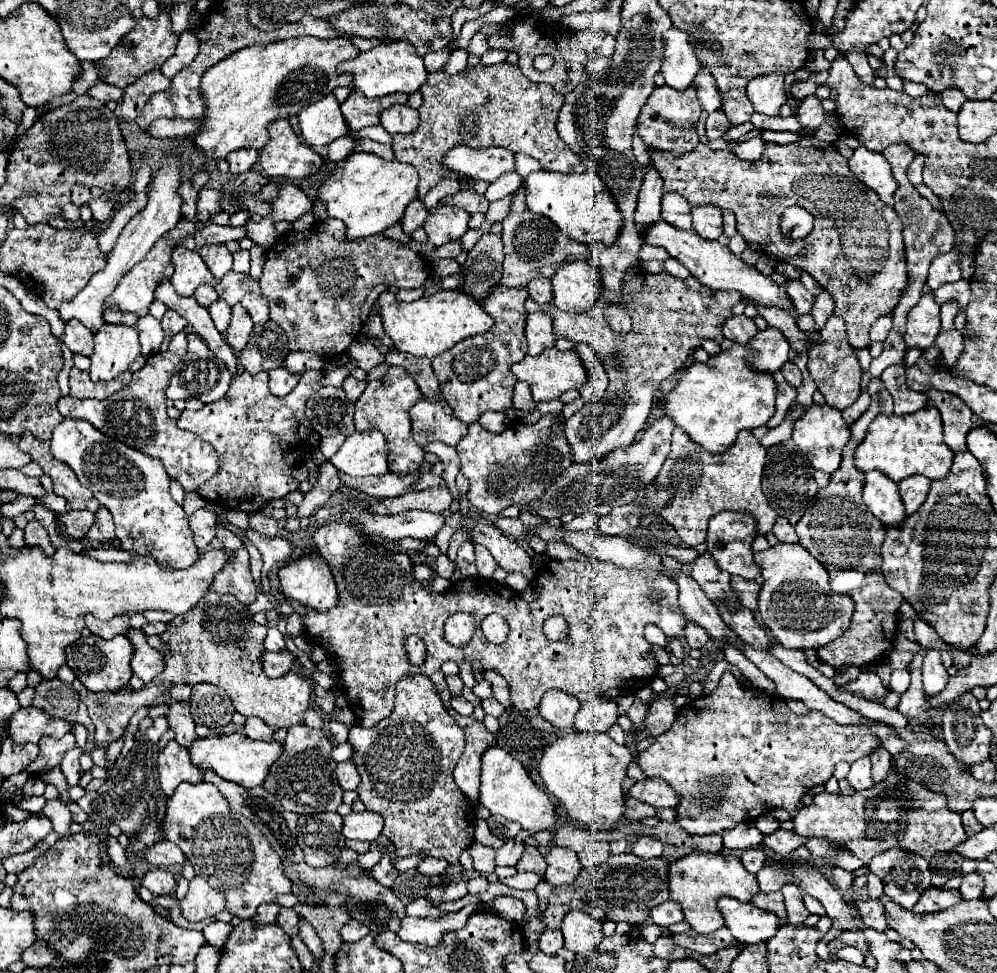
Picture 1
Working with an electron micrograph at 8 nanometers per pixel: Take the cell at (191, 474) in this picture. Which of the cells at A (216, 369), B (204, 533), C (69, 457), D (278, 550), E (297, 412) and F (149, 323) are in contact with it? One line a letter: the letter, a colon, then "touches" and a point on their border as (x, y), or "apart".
A: touches (177, 364)
B: apart
C: touches (123, 443)
D: apart
E: touches (205, 441)
F: touches (157, 352)

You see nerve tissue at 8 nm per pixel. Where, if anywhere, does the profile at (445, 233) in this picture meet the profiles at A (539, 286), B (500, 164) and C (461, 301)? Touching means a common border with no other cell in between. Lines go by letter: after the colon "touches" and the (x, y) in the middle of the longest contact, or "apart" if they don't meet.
A: apart
B: apart
C: apart

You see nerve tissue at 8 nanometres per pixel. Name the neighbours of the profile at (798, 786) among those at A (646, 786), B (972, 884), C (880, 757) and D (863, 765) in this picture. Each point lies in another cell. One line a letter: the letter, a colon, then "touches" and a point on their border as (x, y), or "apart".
A: touches (669, 785)
B: apart
C: touches (875, 750)
D: touches (859, 758)

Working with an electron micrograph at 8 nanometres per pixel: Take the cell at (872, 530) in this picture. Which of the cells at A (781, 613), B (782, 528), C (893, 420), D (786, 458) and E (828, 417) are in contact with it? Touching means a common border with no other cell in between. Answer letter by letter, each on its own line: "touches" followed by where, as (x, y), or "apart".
A: touches (807, 551)
B: touches (796, 533)
C: touches (863, 440)
D: touches (808, 507)
E: touches (843, 448)

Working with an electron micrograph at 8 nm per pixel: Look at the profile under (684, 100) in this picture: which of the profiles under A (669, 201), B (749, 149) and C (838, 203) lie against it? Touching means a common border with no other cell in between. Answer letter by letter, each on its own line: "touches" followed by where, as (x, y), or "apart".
A: apart
B: apart
C: touches (670, 151)

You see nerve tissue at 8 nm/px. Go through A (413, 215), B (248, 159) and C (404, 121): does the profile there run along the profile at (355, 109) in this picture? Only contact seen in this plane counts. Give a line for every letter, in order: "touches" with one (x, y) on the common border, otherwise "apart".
A: apart
B: apart
C: touches (388, 107)

